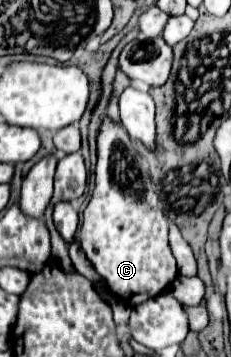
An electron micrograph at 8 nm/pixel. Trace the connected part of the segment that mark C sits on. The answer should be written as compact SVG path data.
M105 121L97 139L95 189L83 211L79 245L107 289L129 307L161 295L177 277L175 257L167 241L167 217L135 149L135 141L121 125Z

